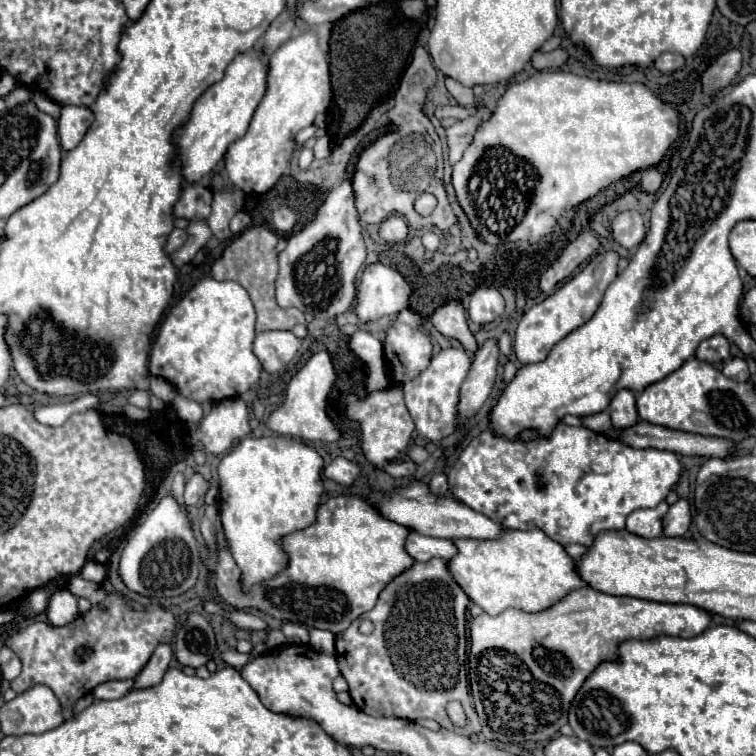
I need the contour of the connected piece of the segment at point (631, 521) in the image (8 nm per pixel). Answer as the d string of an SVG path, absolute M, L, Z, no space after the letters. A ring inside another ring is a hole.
M663 500L657 508L635 510L627 518L627 530L641 538L657 538L663 534L663 518L669 510L669 504Z

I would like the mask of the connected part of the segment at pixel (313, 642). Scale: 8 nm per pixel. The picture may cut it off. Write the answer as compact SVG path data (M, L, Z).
M309 630L309 646L315 646L315 650L323 650L323 654L335 654L335 634L329 630Z

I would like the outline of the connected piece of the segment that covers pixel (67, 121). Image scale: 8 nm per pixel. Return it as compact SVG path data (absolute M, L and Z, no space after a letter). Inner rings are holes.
M63 106L59 116L59 140L63 150L75 148L89 126L95 122L91 108L87 106Z

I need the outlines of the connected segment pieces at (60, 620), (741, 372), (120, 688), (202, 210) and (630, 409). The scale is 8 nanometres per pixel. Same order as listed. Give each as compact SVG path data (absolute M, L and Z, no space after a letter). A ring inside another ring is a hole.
M59 590L51 596L47 606L47 616L53 626L65 626L67 622L73 622L77 614L79 614L77 596L71 594L71 590Z
M733 358L725 364L723 368L723 374L731 380L737 380L737 382L745 382L749 380L749 372L747 372L747 362L745 358Z
M113 680L113 682L99 684L91 694L93 694L97 700L119 700L119 698L123 698L129 690L133 690L133 686L135 686L135 680Z
M189 186L181 192L177 204L175 204L175 216L179 218L201 218L207 220L211 214L213 204L213 192L207 186Z
M631 390L617 392L615 398L611 400L607 412L609 412L613 426L617 430L625 430L625 428L637 424L639 414L637 414L637 408L635 408L635 394Z

